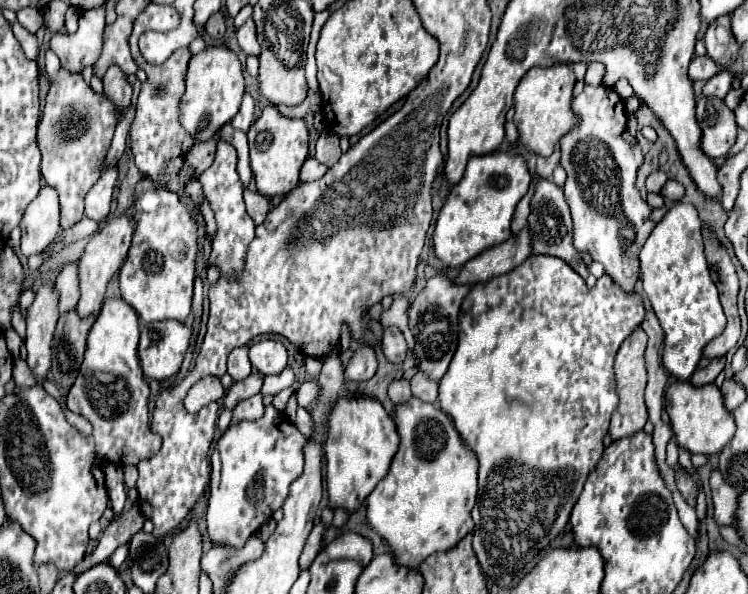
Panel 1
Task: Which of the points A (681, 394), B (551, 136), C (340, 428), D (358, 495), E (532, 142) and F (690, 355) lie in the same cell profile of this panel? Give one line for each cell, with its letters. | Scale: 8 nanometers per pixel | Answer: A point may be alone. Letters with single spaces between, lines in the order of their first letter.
A
B E
C D
F

